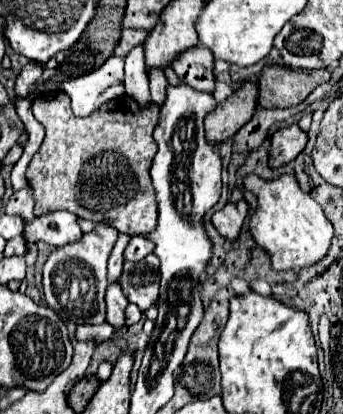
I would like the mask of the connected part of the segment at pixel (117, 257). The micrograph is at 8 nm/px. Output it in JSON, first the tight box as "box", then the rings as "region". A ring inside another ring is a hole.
{"box":[107,234,129,284],"region":[[[119,234],[117,244],[115,244],[113,252],[111,252],[111,258],[109,258],[109,272],[107,272],[109,284],[117,282],[119,276],[121,276],[121,268],[123,268],[123,250],[125,250],[125,246],[127,246],[127,240],[129,240],[127,234]]]}

